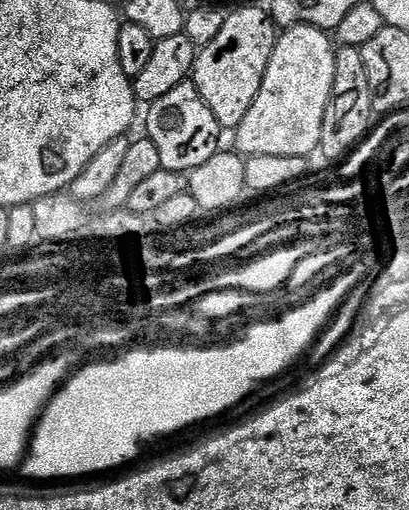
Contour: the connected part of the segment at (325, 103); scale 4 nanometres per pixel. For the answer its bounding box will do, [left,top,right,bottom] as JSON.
[237,25,336,157]

